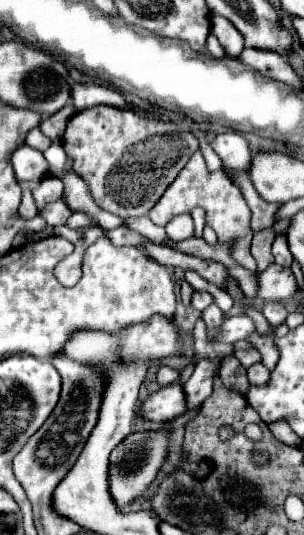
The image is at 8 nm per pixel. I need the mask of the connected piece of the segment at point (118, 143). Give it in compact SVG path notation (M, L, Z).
M109 105L77 111L69 119L61 143L73 159L73 169L89 183L97 205L123 219L147 215L199 149L197 137L191 131L181 131L173 121L147 119L133 109Z

